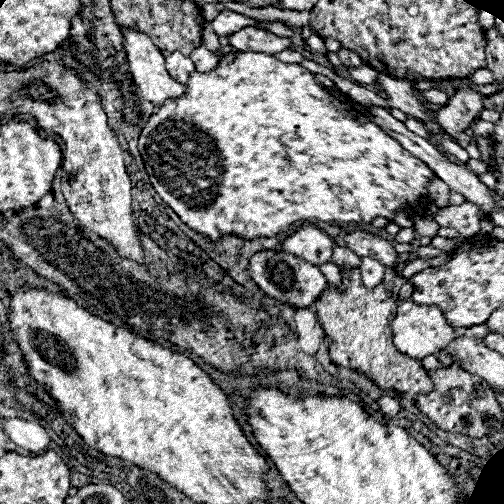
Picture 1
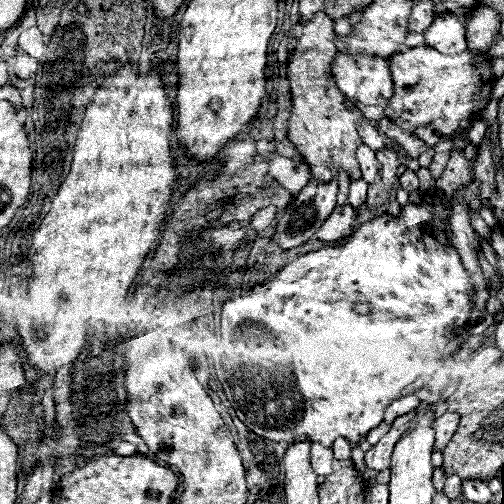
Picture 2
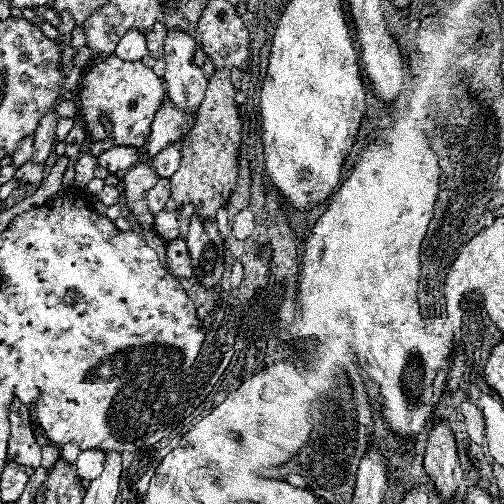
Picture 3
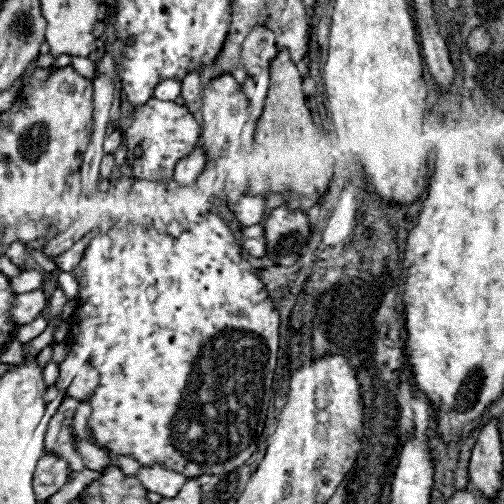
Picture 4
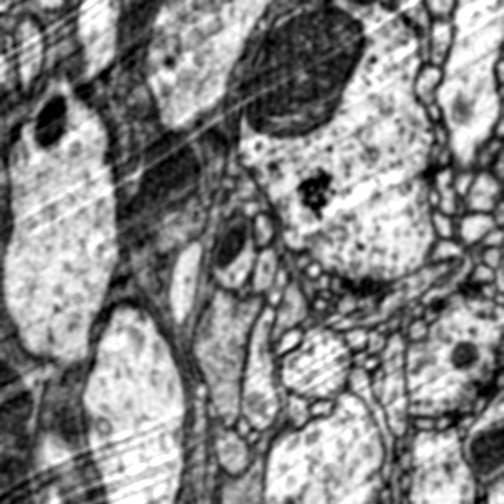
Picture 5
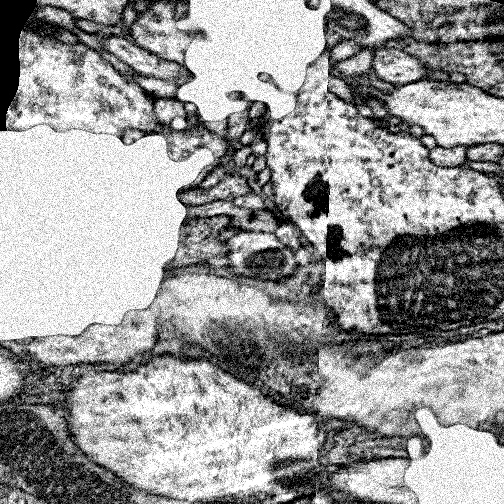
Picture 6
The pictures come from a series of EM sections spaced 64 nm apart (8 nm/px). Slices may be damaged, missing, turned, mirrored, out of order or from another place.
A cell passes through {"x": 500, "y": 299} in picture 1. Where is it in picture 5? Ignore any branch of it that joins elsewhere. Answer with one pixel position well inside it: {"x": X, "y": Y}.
{"x": 318, "y": 371}

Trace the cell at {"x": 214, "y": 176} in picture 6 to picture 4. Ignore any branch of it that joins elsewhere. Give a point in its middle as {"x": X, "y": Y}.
{"x": 185, "y": 169}

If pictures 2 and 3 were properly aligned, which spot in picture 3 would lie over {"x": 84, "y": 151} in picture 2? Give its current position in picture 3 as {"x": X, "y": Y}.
{"x": 414, "y": 226}

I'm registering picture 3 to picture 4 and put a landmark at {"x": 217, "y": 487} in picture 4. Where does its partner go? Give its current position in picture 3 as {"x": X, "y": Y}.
{"x": 132, "y": 466}

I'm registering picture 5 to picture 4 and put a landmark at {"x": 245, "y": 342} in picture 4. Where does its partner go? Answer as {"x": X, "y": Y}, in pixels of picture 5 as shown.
{"x": 277, "y": 120}

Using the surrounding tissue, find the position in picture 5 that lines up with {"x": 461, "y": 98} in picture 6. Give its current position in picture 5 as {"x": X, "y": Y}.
{"x": 486, "y": 109}

